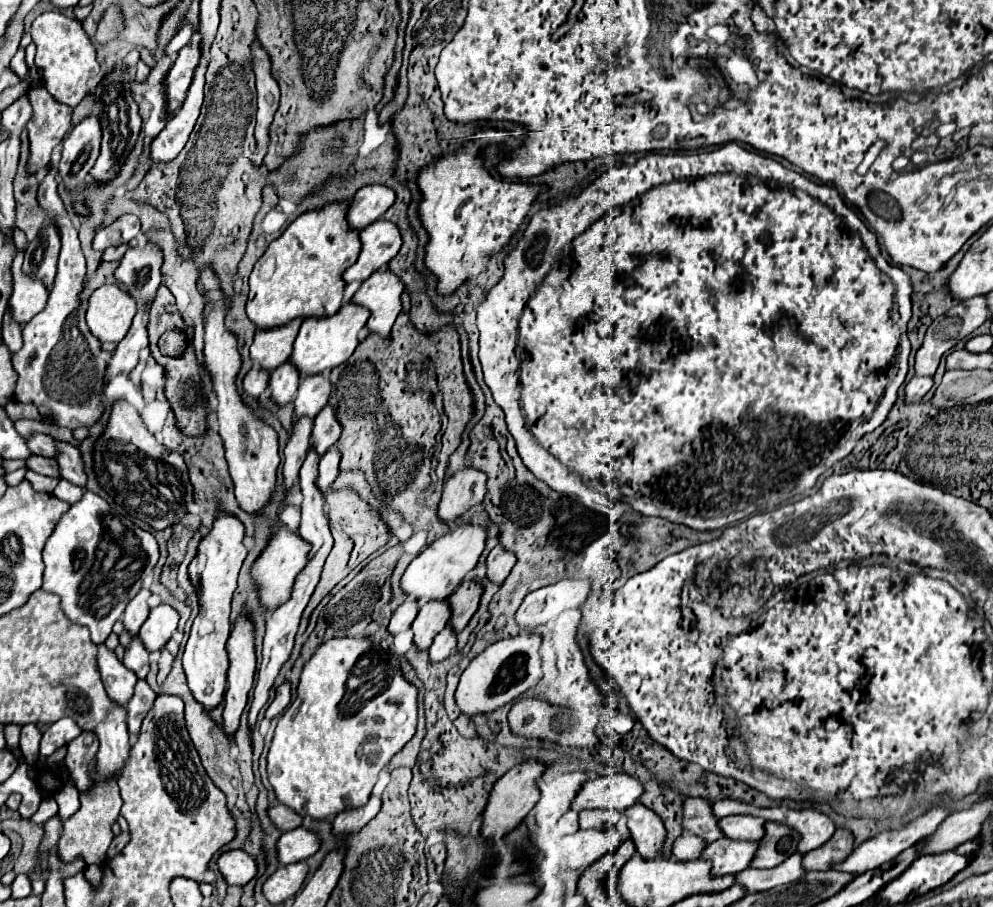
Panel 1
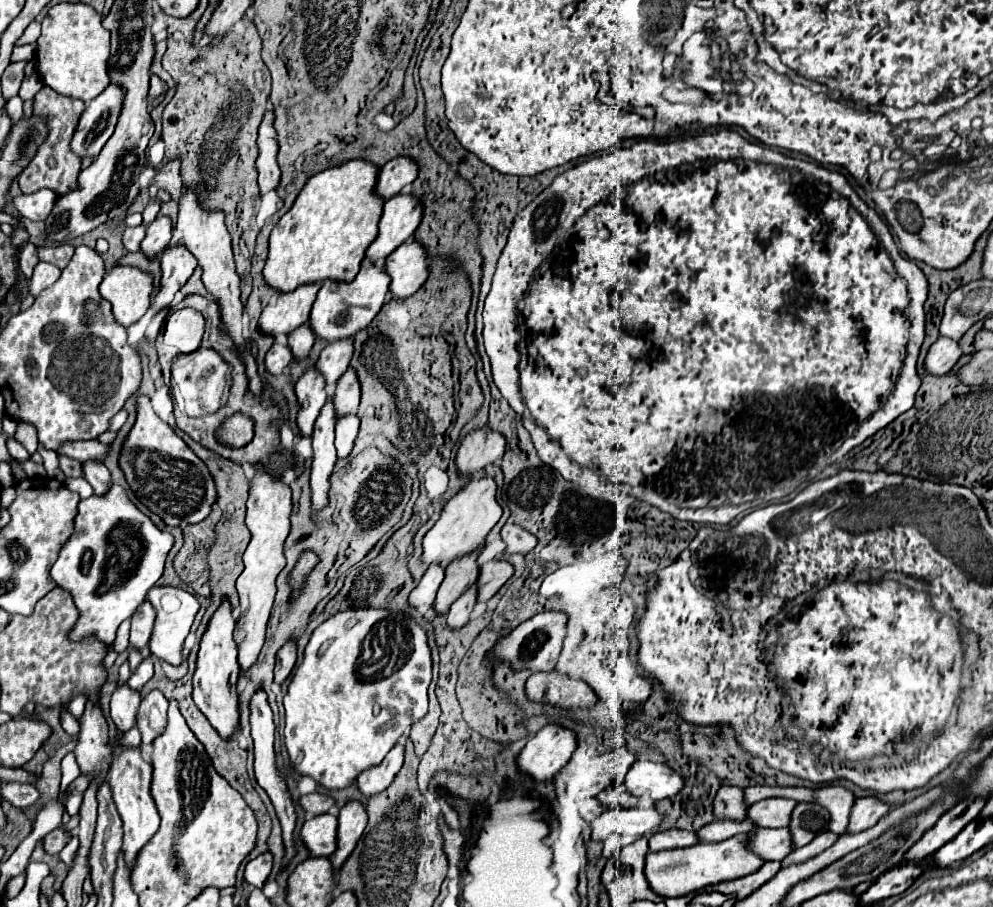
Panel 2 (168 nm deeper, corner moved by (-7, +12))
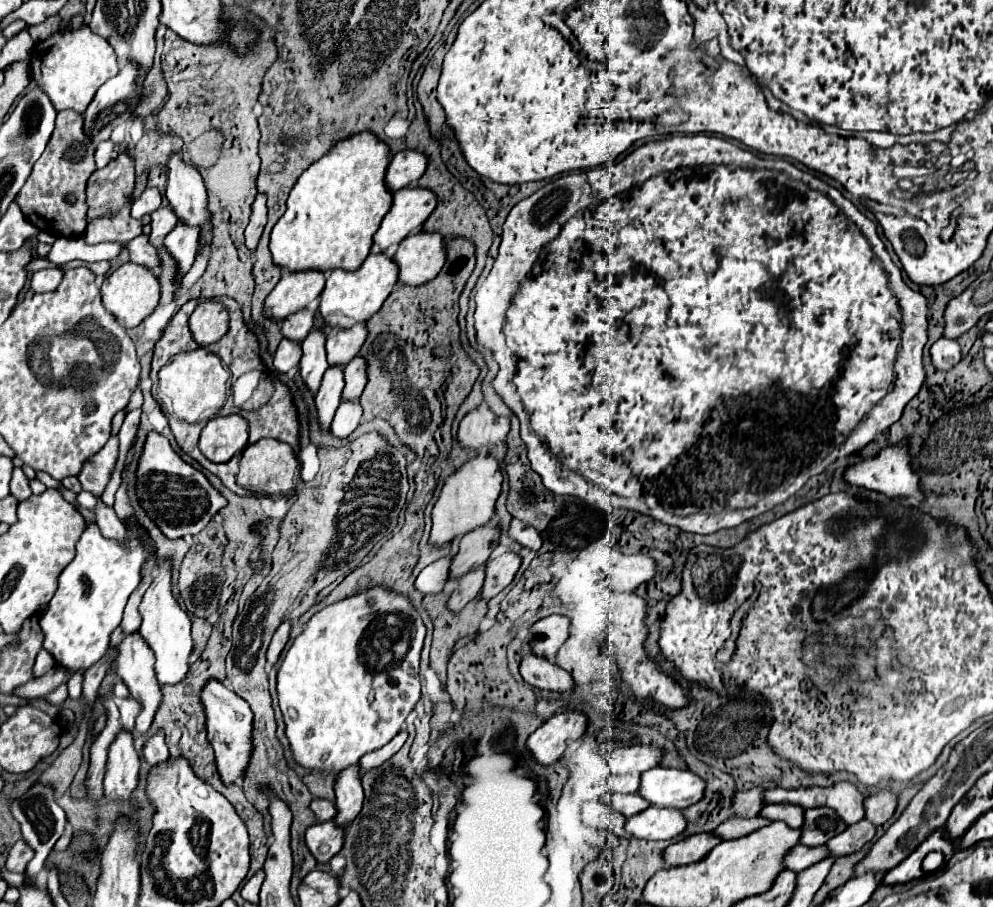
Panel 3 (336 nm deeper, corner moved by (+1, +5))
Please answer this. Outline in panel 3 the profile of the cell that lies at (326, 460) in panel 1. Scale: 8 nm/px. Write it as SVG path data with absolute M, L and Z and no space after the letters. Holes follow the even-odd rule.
M343 399L341 405L339 405L339 409L337 409L337 413L335 413L335 419L331 423L333 435L341 437L341 439L345 439L347 435L351 435L351 431L361 421L361 413L363 413L363 409L361 409L359 401L345 401Z

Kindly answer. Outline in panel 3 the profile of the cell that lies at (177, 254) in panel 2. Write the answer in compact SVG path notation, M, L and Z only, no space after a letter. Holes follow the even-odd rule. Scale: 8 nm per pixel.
M175 225L175 229L165 237L165 247L177 259L179 275L185 275L191 269L199 249L199 229L191 229L189 225Z

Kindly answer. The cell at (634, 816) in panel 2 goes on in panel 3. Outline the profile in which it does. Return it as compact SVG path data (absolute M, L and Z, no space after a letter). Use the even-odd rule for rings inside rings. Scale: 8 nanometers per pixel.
M649 807L627 819L625 829L637 839L673 839L687 827L687 819L679 809Z

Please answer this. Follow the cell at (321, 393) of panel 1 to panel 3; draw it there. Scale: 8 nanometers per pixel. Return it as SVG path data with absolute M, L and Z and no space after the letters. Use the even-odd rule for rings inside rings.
M353 325L351 329L337 329L327 339L329 365L347 365L367 339L367 325Z

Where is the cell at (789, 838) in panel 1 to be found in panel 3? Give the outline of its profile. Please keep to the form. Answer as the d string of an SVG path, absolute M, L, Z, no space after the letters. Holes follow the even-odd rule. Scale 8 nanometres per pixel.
M815 807L805 811L805 823L801 827L803 845L825 845L831 837L843 833L847 825L831 807Z

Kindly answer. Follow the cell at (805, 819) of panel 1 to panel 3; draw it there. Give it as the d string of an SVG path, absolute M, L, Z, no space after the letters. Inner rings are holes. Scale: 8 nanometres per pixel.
M839 781L831 787L813 787L813 789L769 789L765 791L767 803L795 803L803 807L831 807L839 813L839 817L853 825L863 819L863 801L865 793L861 793L853 783Z

